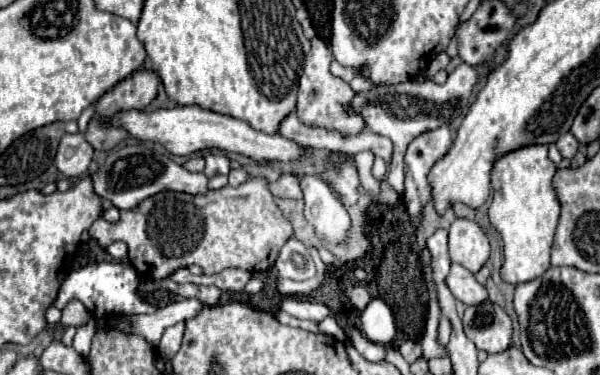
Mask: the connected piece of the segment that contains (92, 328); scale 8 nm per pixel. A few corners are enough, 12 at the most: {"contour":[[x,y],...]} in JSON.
{"contour":[[91,318],[83,324],[73,340],[73,348],[87,356],[91,338],[99,322]]}

